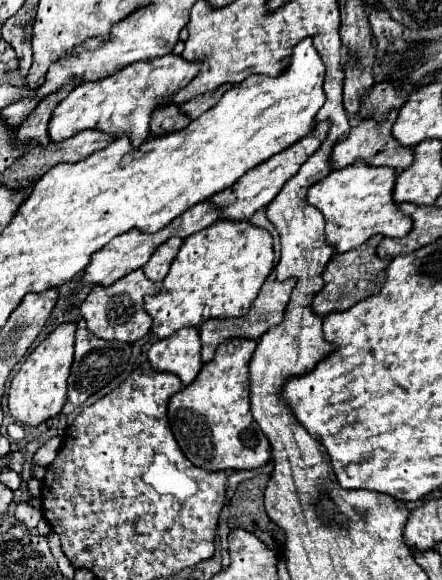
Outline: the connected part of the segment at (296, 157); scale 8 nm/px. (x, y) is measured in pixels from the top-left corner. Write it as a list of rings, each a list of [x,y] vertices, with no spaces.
[[[329,121],[317,123],[317,131],[313,131],[309,139],[301,139],[301,143],[293,143],[289,151],[281,151],[281,155],[273,155],[269,163],[261,163],[261,167],[253,167],[253,171],[247,171],[241,179],[237,179],[237,183],[233,183],[233,187],[227,187],[225,191],[221,191],[221,195],[213,195],[211,203],[223,209],[225,219],[233,219],[233,221],[249,219],[257,209],[265,207],[281,191],[285,181],[299,171],[299,167],[307,161],[307,157],[311,157],[321,147],[321,143],[327,139],[327,133],[329,133]]]

